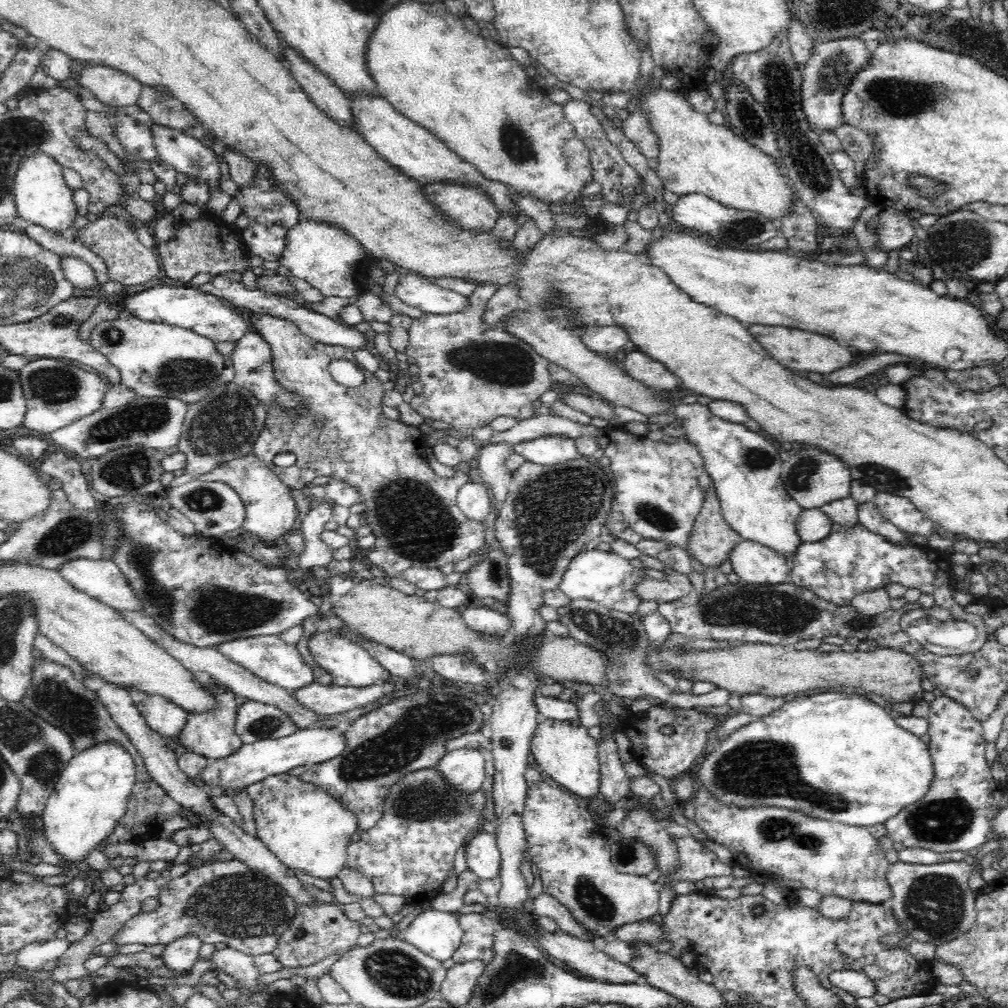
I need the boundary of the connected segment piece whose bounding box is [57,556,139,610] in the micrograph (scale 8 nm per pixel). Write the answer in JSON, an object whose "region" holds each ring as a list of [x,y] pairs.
{"region":[[[76,556],[64,560],[57,571],[76,590],[85,592],[113,609],[138,609],[137,600],[127,590],[119,568],[104,558]]]}

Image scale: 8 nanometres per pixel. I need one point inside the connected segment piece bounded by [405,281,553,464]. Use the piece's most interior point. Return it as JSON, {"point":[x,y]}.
{"point":[469,375]}

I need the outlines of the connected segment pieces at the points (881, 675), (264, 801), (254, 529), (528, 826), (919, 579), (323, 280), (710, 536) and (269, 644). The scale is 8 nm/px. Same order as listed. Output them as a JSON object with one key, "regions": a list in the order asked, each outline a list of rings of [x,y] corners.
{"regions":[[[[665,643],[660,654],[655,654],[650,648],[650,664],[656,670],[670,672],[674,666],[684,674],[686,678],[693,681],[698,679],[710,680],[720,688],[734,692],[739,699],[744,696],[762,695],[770,698],[783,698],[788,694],[802,695],[806,690],[820,690],[820,688],[836,688],[836,686],[852,686],[861,688],[868,694],[875,694],[883,697],[890,704],[902,704],[922,699],[924,688],[922,688],[922,678],[924,678],[923,668],[918,658],[913,654],[893,648],[874,648],[868,651],[846,652],[834,650],[834,652],[822,652],[817,649],[802,650],[802,652],[786,652],[782,645],[770,645],[762,643],[744,643],[738,648],[728,648],[728,650],[712,650],[712,652],[688,652],[688,654],[677,654],[671,650],[670,643]]],[[[294,774],[270,776],[260,784],[246,788],[253,800],[253,817],[256,823],[256,836],[279,858],[287,867],[303,870],[310,876],[330,880],[345,865],[348,845],[352,836],[360,833],[360,817],[348,803],[338,795],[334,795],[324,785],[312,783]]],[[[254,454],[228,462],[224,467],[220,466],[199,479],[226,482],[236,490],[247,510],[242,531],[245,535],[253,535],[254,539],[265,546],[276,546],[280,538],[284,544],[286,538],[299,527],[301,518],[298,516],[297,500],[276,474],[266,468]]],[[[542,778],[529,783],[523,800],[523,811],[519,816],[521,816],[521,825],[525,832],[530,856],[540,870],[544,892],[560,900],[571,911],[574,918],[587,928],[608,937],[610,928],[614,926],[652,921],[652,917],[659,914],[660,886],[654,875],[623,873],[613,867],[610,844],[607,839],[594,833],[596,820],[586,808],[580,806],[580,802],[573,793],[561,787],[554,788]]],[[[832,523],[828,534],[816,542],[803,542],[798,550],[795,562],[792,564],[789,582],[804,587],[816,596],[834,603],[836,606],[850,606],[852,599],[859,594],[872,590],[886,588],[888,584],[900,584],[908,590],[918,590],[934,598],[936,606],[952,610],[958,606],[956,602],[956,585],[952,573],[951,556],[947,552],[934,550],[927,545],[917,545],[914,542],[894,541],[880,533],[872,532],[860,523]]],[[[303,217],[298,226],[288,232],[286,250],[282,254],[280,264],[287,268],[290,275],[306,280],[314,290],[320,292],[320,296],[323,296],[323,298],[332,298],[332,296],[336,296],[336,298],[354,298],[368,284],[367,270],[370,261],[368,249],[358,241],[358,237],[342,228],[342,225],[338,225],[335,222]]],[[[710,488],[686,539],[686,553],[706,570],[718,571],[740,542],[743,540],[739,538],[739,534],[724,522],[720,503],[714,495],[713,488]]],[[[260,635],[254,636],[254,638],[234,640],[234,642],[222,644],[218,649],[226,657],[240,663],[240,666],[258,676],[259,679],[265,680],[267,683],[284,690],[300,688],[303,684],[313,681],[313,670],[304,663],[300,653],[298,653],[298,649],[287,644],[279,635]]]]}

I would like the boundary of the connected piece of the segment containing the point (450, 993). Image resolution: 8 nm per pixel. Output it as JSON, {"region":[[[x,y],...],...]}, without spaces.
{"region":[[[482,958],[456,963],[449,969],[448,977],[441,987],[440,996],[452,1004],[465,1004],[471,988],[475,986],[486,964],[487,962]]]}

